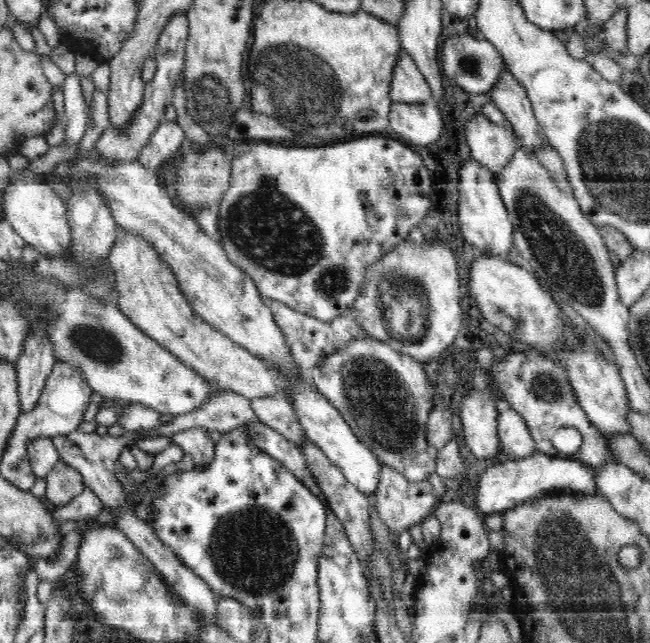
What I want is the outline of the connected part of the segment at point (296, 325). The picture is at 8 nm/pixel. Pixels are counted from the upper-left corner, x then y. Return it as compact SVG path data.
M269 299L266 301L266 305L273 314L275 323L283 331L284 339L290 345L290 351L292 351L294 360L296 360L296 365L306 373L311 373L316 363L319 363L330 353L344 347L349 340L358 340L366 337L365 332L360 330L359 323L356 323L353 318L349 318L348 314L339 316L331 321L321 321L277 300Z

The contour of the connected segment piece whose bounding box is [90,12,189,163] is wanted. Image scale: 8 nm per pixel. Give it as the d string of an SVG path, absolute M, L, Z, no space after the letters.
M177 12L176 16L173 16L168 24L165 24L156 43L154 56L157 61L157 70L150 82L144 82L144 103L140 106L140 111L136 112L126 129L118 131L111 124L111 128L105 131L101 140L94 144L94 148L90 151L99 152L100 159L107 160L108 163L112 163L112 160L124 162L138 160L140 151L147 145L152 134L156 132L156 128L166 120L165 109L172 105L176 81L184 72L188 38L189 23L186 12Z

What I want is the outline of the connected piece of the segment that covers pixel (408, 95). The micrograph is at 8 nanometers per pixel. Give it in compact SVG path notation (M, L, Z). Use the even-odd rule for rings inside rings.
M405 50L399 54L394 68L390 96L397 103L426 103L432 97L430 86Z

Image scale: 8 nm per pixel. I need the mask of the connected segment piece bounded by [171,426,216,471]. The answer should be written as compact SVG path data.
M194 426L188 430L180 430L178 434L174 434L171 442L176 443L185 454L188 454L194 461L194 464L200 471L203 467L208 467L214 458L214 450L216 445L209 437L210 431L201 426Z

